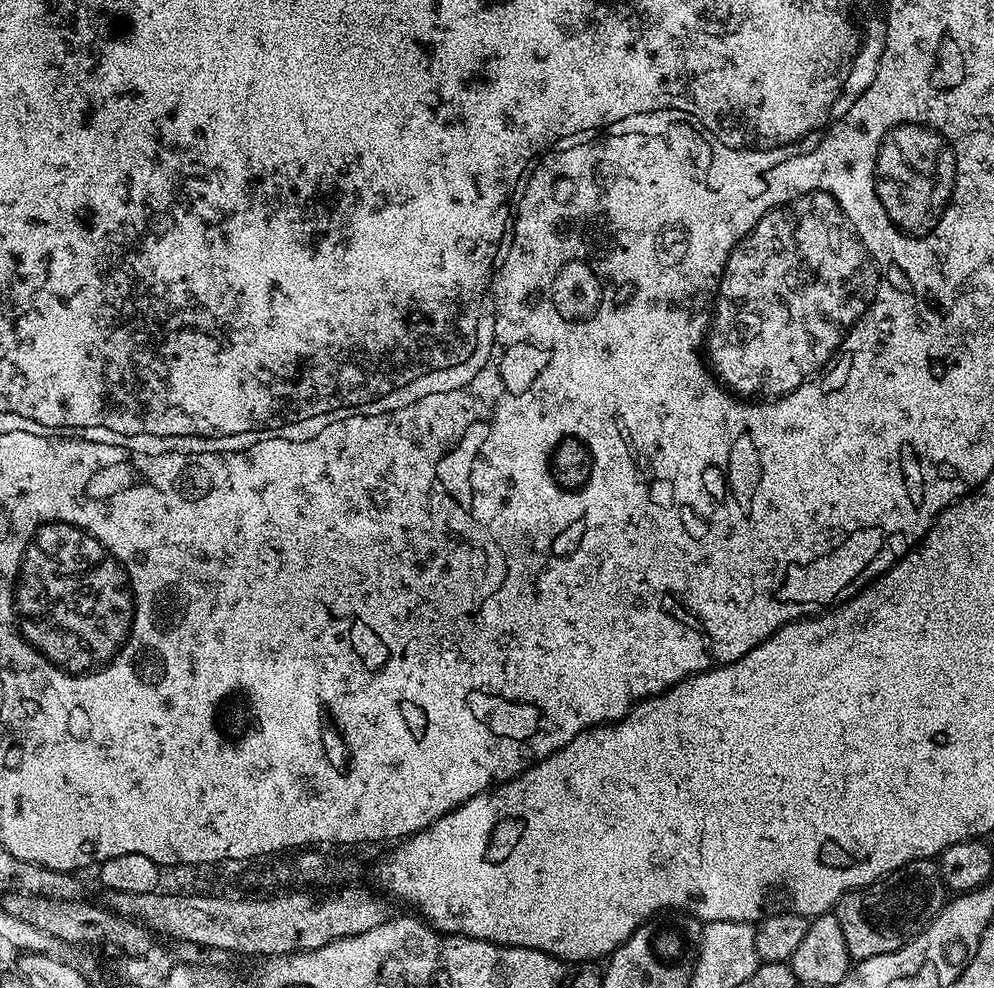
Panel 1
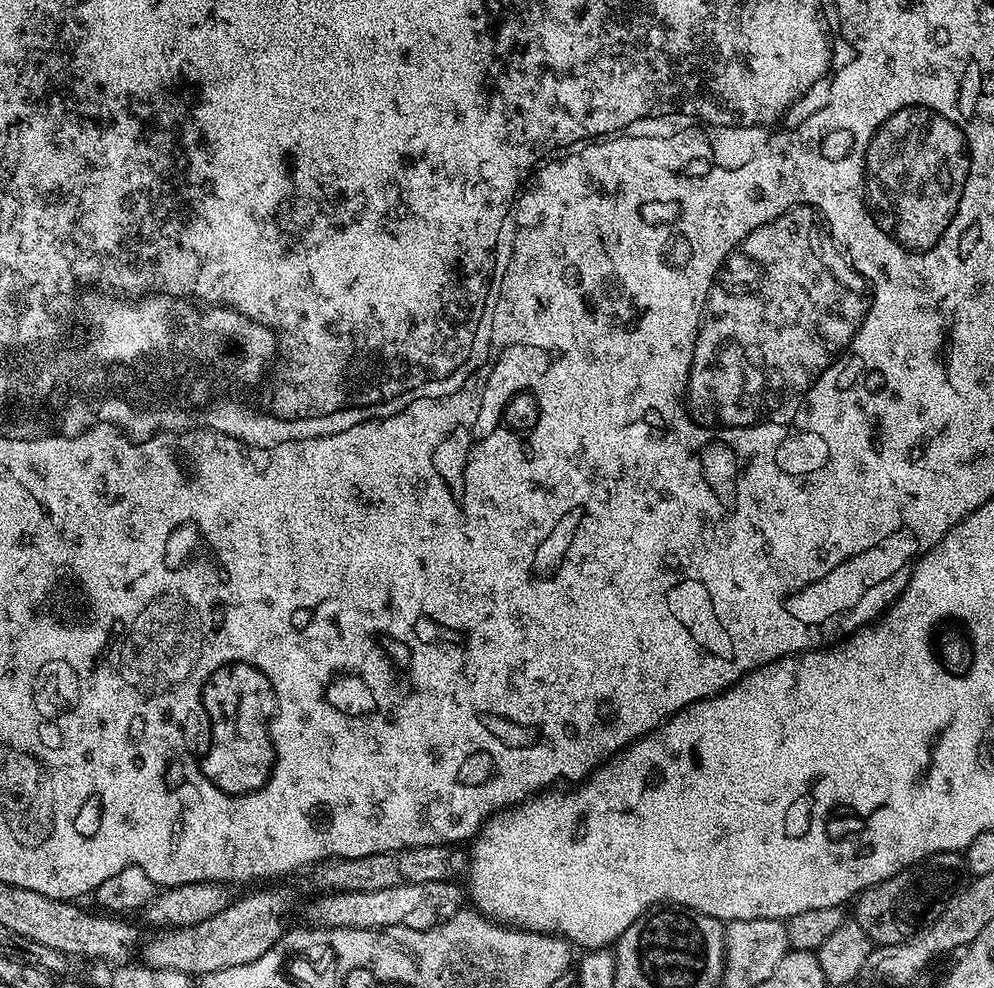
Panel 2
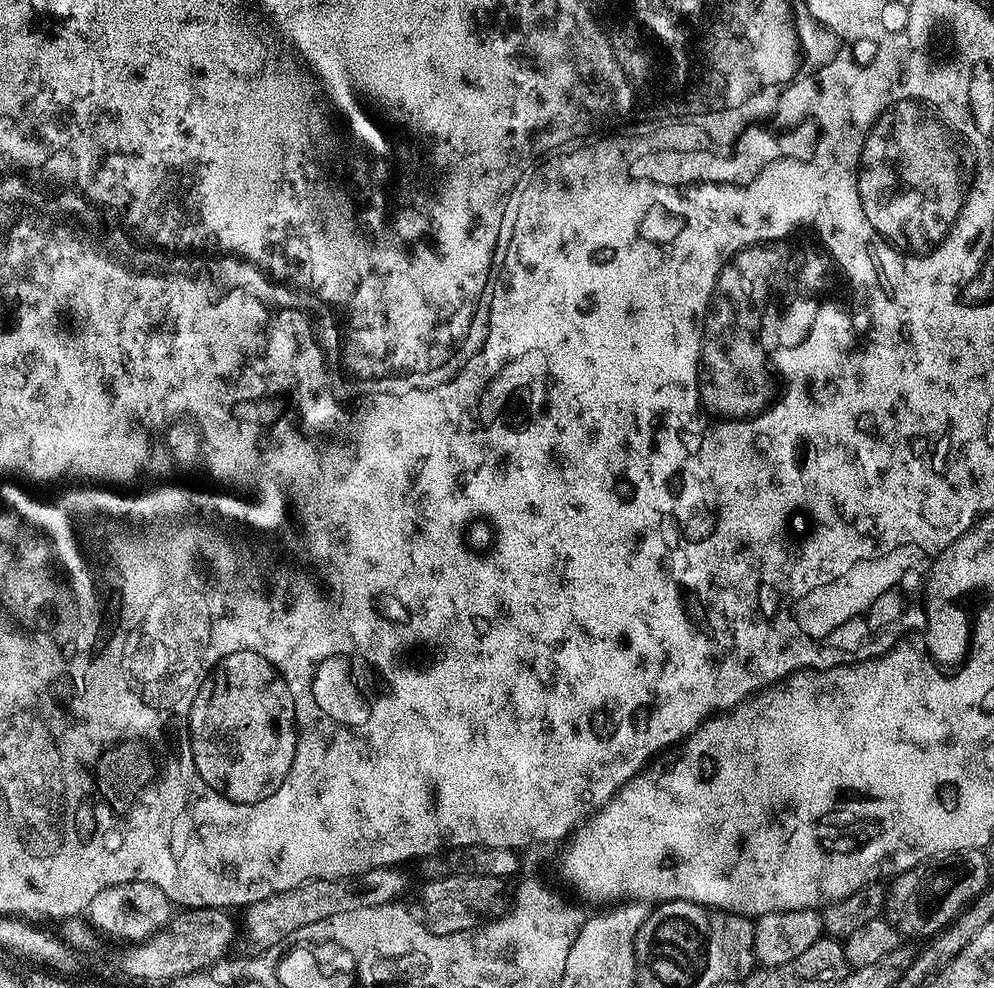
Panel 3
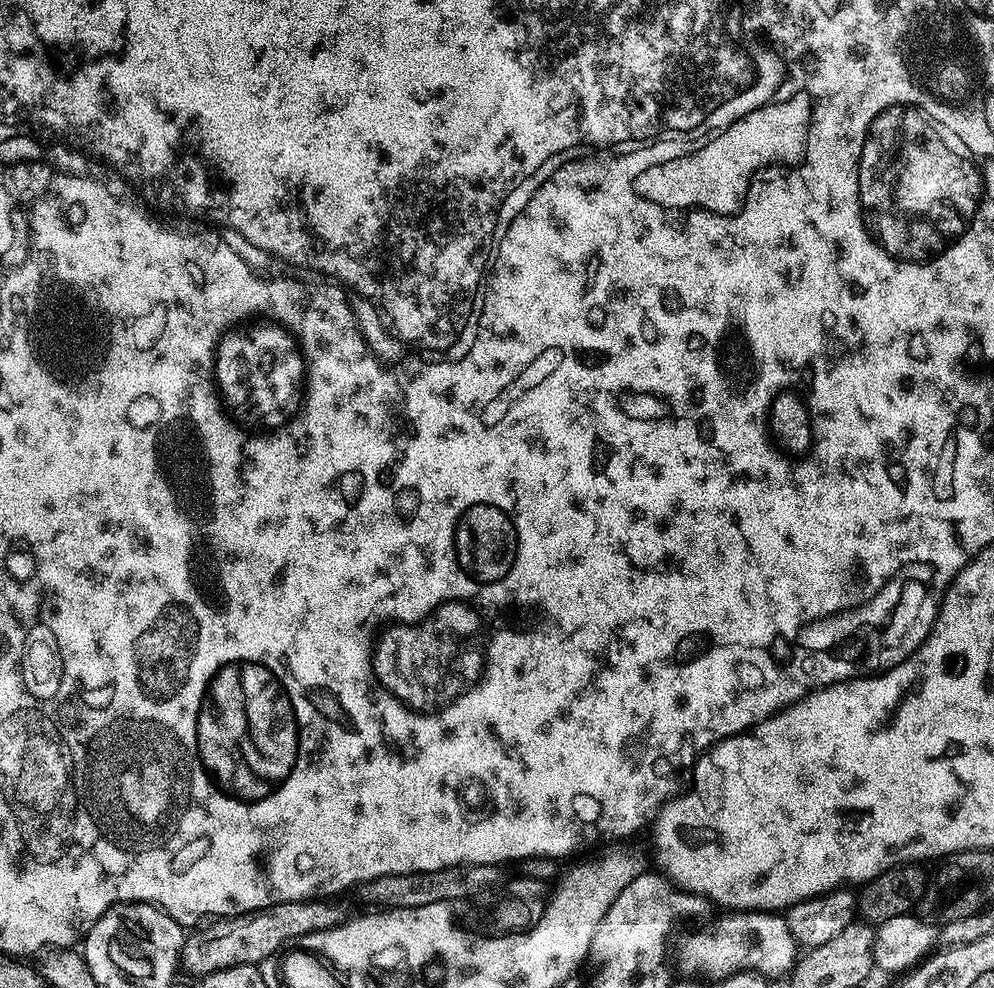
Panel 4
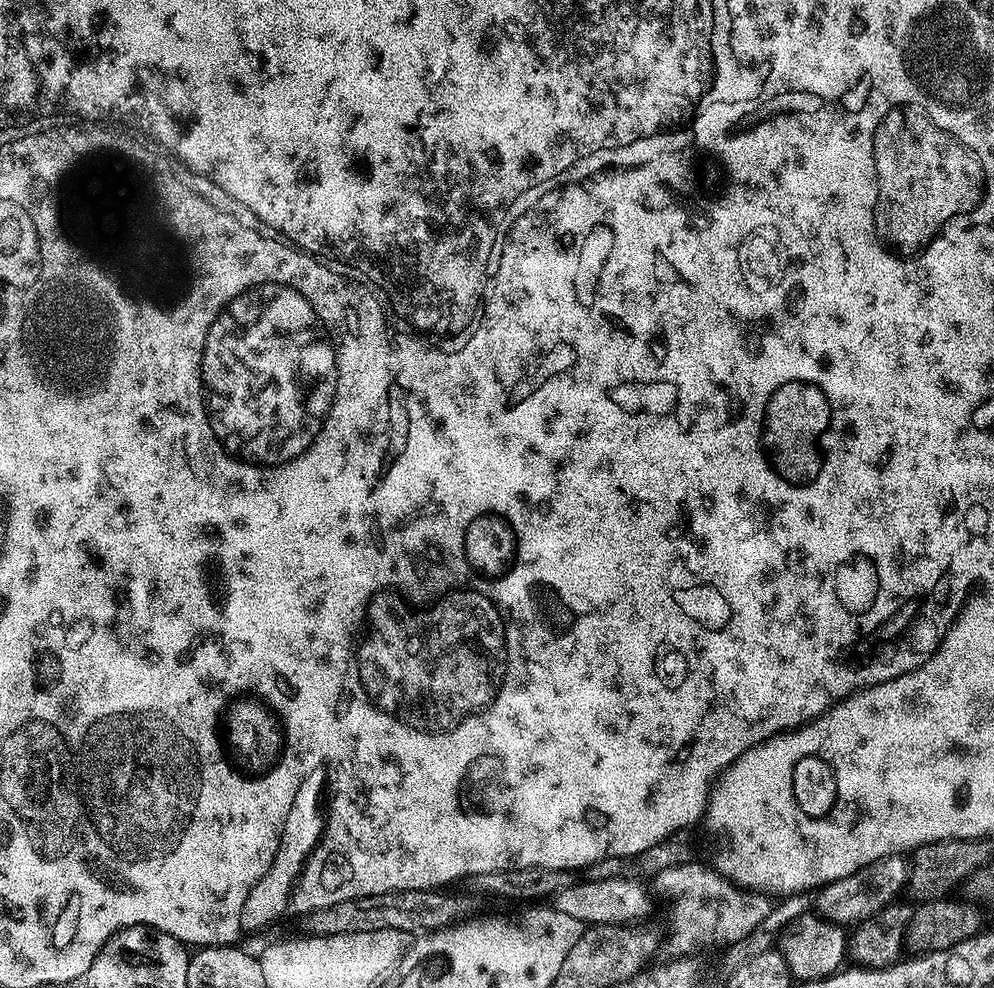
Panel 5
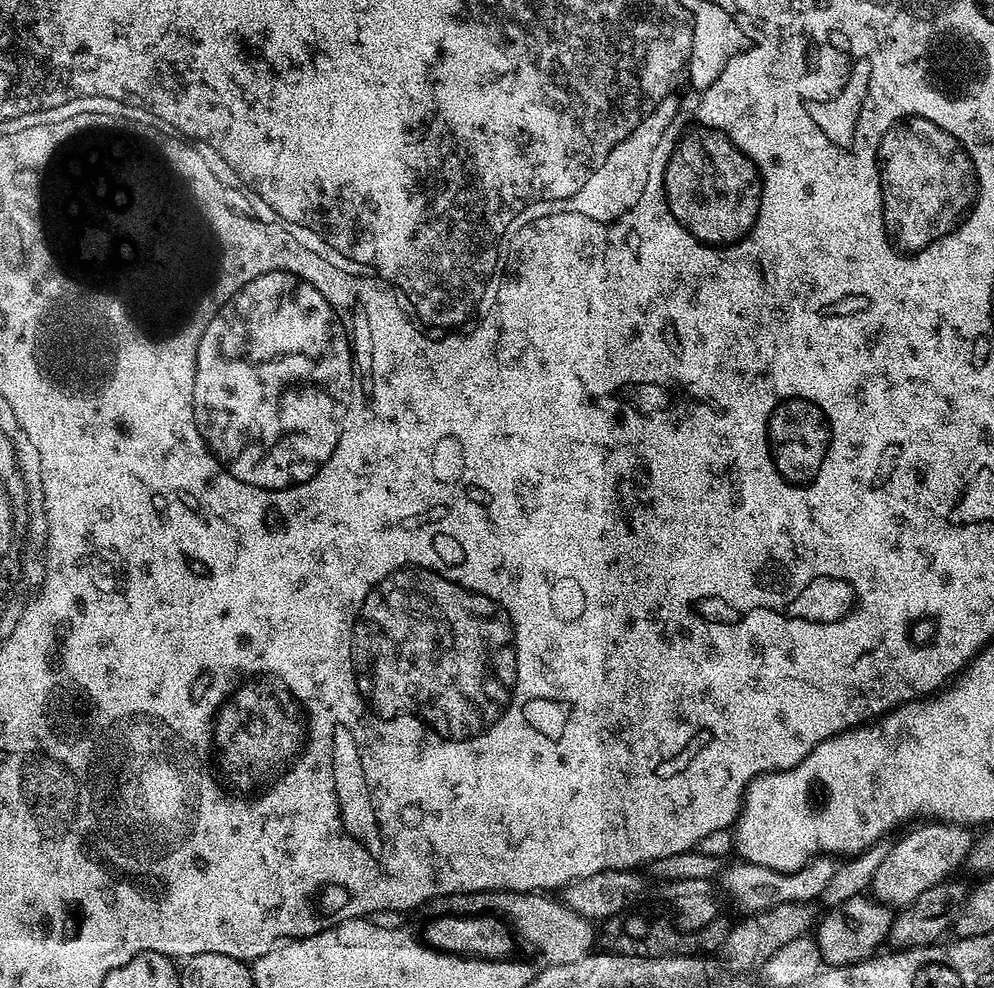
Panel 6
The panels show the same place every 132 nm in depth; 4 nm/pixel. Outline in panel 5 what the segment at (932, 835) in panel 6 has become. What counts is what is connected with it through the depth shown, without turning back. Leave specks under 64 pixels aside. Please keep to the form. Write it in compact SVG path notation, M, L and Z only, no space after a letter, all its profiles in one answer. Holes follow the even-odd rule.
M903 855L885 856L883 860L868 864L862 870L858 870L854 874L850 874L841 880L835 880L832 884L827 885L819 893L821 900L818 900L818 912L825 920L830 920L834 924L841 926L855 926L861 920L868 920L875 912L885 908L887 904L893 903L897 899L896 896L900 891L907 889L910 884L910 864Z

